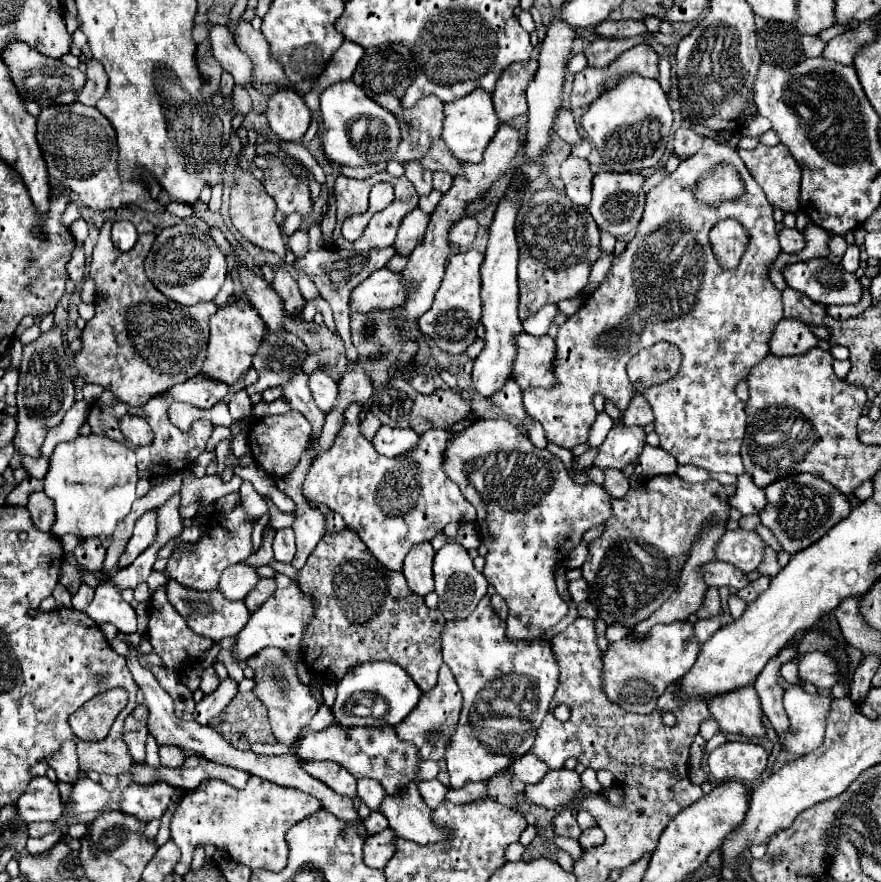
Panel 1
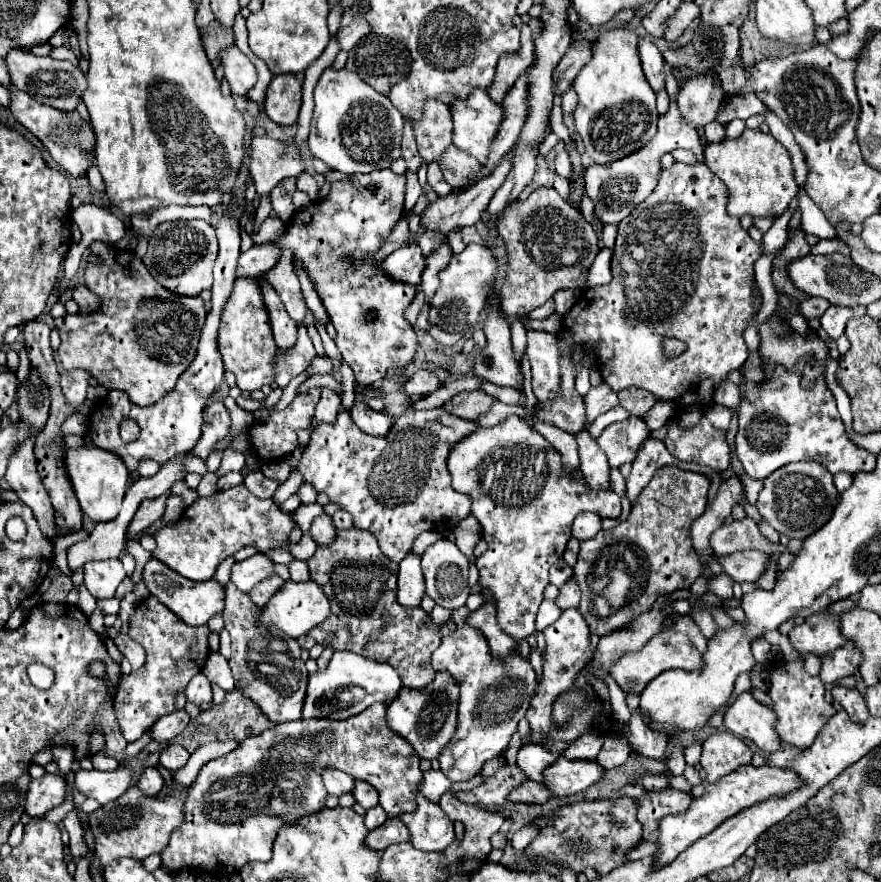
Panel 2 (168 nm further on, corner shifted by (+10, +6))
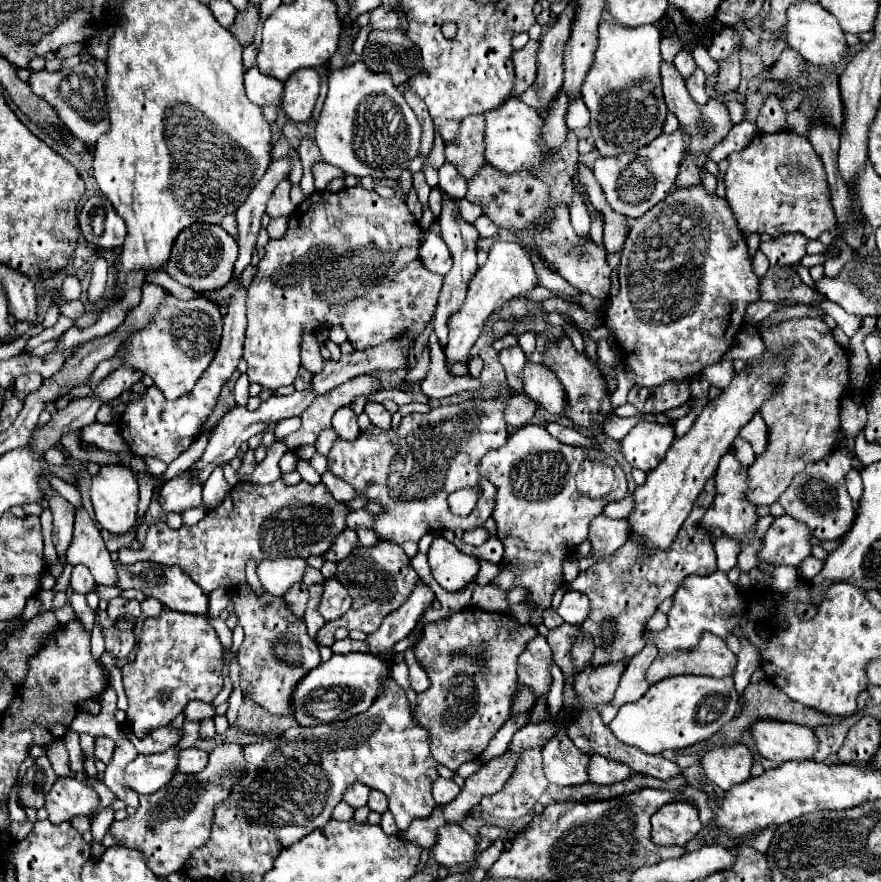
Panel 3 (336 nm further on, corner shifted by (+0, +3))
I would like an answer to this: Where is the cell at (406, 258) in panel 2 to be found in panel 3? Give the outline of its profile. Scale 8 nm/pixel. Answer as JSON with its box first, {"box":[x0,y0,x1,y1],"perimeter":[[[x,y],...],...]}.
{"box":[420,221,452,275],"perimeter":[[[438,221],[432,225],[432,229],[428,231],[426,239],[420,245],[420,261],[430,273],[438,273],[438,275],[446,275],[448,269],[452,267],[452,257],[448,253],[448,247],[440,239]]]}

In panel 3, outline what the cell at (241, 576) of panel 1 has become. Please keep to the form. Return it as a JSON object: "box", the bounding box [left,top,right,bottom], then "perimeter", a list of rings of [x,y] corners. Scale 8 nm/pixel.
{"box":[256,559,306,597],"perimeter":[[[268,559],[262,561],[256,569],[258,579],[264,587],[266,593],[282,597],[294,583],[302,581],[302,575],[306,571],[306,561],[304,559]]]}

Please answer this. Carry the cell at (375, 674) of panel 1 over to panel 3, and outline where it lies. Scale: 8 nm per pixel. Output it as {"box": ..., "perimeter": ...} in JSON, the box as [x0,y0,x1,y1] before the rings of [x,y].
{"box":[294,653,390,727],"perimeter":[[[346,653],[332,655],[330,661],[312,669],[294,691],[294,719],[302,727],[346,721],[358,713],[368,711],[376,701],[376,695],[384,693],[384,681],[388,679],[390,669],[384,661],[366,653]]]}

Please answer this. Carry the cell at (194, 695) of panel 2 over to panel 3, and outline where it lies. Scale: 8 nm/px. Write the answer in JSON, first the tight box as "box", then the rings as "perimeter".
{"box":[184,701,214,721],"perimeter":[[[190,701],[184,709],[184,715],[188,721],[202,721],[214,717],[214,705],[206,701]]]}

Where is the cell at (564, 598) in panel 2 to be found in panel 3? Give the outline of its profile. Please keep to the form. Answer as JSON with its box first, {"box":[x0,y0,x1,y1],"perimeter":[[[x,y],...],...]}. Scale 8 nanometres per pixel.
{"box":[558,591,590,625],"perimeter":[[[566,591],[562,597],[562,603],[558,607],[558,615],[570,623],[570,625],[580,625],[590,613],[590,601],[584,593],[578,591]]]}

